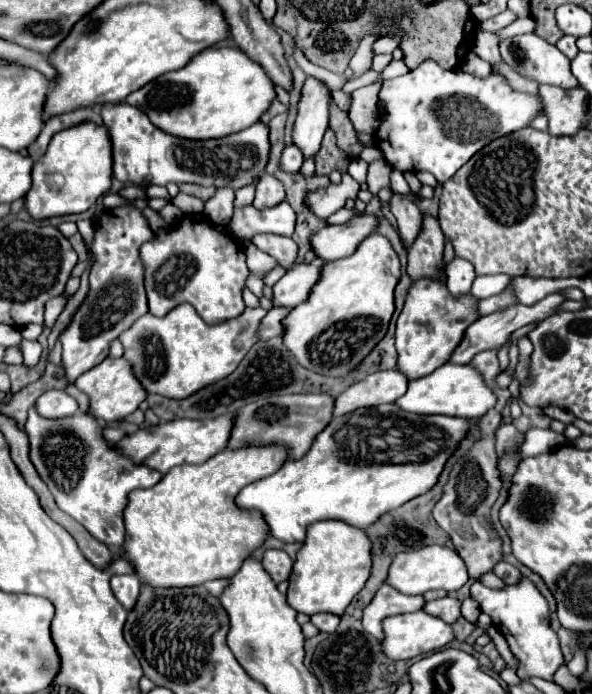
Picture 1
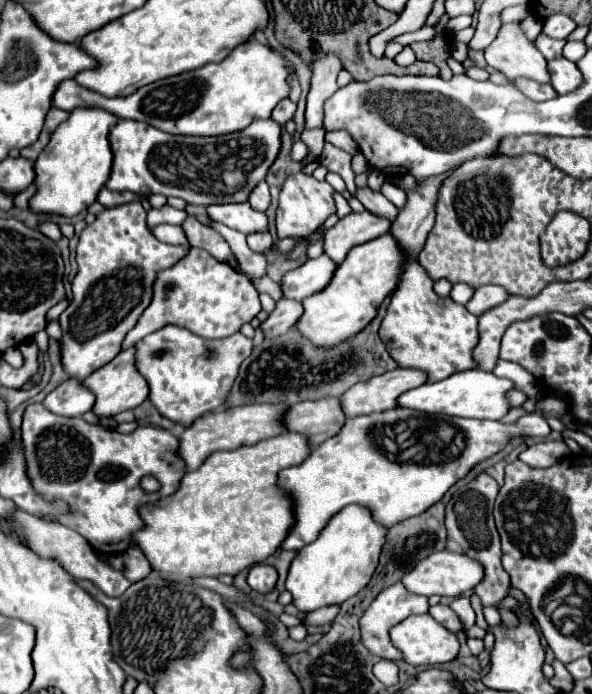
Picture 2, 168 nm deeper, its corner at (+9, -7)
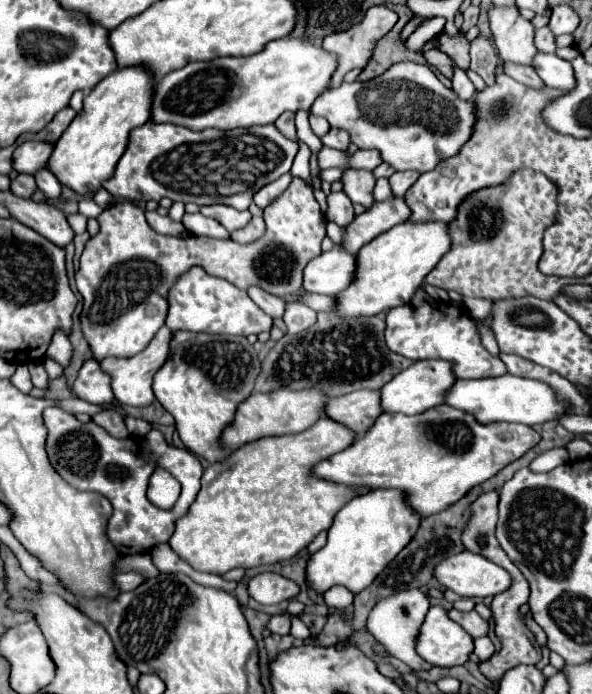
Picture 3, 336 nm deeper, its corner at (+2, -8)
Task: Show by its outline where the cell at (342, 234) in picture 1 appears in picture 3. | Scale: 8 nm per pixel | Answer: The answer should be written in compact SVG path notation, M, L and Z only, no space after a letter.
M390 198L386 202L376 202L372 208L356 216L346 226L340 246L346 248L346 252L356 256L364 244L374 240L378 234L390 230L392 226L406 222L408 216L410 216L410 210L404 198Z

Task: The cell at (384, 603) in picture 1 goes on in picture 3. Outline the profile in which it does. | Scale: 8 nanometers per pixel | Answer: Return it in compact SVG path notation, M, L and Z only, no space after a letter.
M410 588L410 590L404 590L404 592L396 592L396 596L388 596L388 598L380 600L376 604L376 608L372 608L372 612L368 616L368 632L392 656L402 660L408 668L412 668L412 670L428 670L432 666L426 660L422 660L414 650L414 640L418 636L420 624L424 622L424 616L426 616L428 608L430 608L430 600L420 588Z

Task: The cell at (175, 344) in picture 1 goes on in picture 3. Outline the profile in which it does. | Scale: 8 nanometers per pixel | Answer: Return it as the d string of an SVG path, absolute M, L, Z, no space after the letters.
M174 332L168 360L154 374L154 394L174 416L184 446L208 462L218 462L226 456L218 446L220 432L232 422L238 404L252 394L258 372L258 354L244 336Z

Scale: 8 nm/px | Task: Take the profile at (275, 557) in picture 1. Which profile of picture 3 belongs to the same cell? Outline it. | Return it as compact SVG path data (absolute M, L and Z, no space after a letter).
M274 572L258 574L250 580L248 592L260 604L280 604L282 600L290 600L298 595L298 585Z

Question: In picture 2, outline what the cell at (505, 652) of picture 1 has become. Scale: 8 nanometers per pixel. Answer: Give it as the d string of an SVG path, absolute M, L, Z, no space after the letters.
M467 595L457 597L457 599L451 603L451 609L461 617L461 621L465 623L465 629L469 629L469 627L475 625L475 611L473 611Z

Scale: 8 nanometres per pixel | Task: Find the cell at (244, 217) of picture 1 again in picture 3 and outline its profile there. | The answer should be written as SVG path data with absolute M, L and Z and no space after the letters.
M202 206L200 212L204 216L218 220L228 232L244 228L244 224L248 224L248 220L252 220L250 210L236 210L232 206Z

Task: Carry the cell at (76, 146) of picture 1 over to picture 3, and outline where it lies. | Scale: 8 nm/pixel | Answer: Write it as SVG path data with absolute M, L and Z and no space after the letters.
M124 68L106 76L86 98L76 120L64 130L64 136L54 146L48 170L58 182L80 196L94 194L102 188L126 150L130 130L150 120L150 98L154 78L144 68Z

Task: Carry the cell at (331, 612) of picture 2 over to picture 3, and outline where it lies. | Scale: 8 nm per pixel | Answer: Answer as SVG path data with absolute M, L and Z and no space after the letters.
M342 586L330 588L324 594L324 602L332 612L344 612L348 606L352 606L352 600L354 600L354 594L348 588L342 588Z

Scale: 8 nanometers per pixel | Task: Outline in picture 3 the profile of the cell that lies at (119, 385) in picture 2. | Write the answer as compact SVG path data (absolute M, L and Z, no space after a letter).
M164 326L164 328L160 328L156 332L156 336L148 344L148 348L144 348L144 352L138 352L132 358L106 358L100 364L102 370L112 378L112 392L114 392L114 398L120 404L126 404L126 406L150 406L154 402L152 376L164 364L164 360L168 356L168 342L170 342L170 338L172 338L172 332Z

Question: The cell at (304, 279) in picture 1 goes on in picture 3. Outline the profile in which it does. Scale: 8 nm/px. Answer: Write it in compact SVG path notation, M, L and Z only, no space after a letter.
M334 246L330 252L322 252L304 268L304 290L316 294L334 296L346 290L356 270L356 258L344 248Z

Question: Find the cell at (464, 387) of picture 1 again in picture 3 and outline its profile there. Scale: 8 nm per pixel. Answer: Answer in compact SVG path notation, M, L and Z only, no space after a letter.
M512 374L476 380L456 380L452 388L446 390L444 404L472 414L478 422L520 422L528 426L558 420L558 416L566 412L566 404L554 396L548 384Z

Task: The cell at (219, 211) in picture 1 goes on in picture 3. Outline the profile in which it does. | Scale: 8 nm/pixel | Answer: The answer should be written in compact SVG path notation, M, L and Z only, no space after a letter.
M248 288L248 296L272 318L280 318L284 314L284 300L278 296L272 296L270 292L264 292L264 288Z

